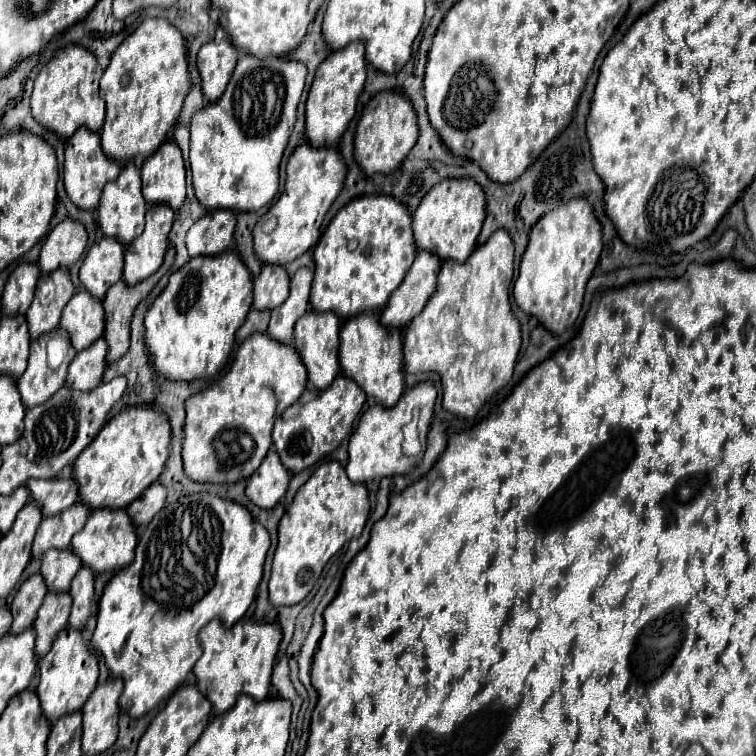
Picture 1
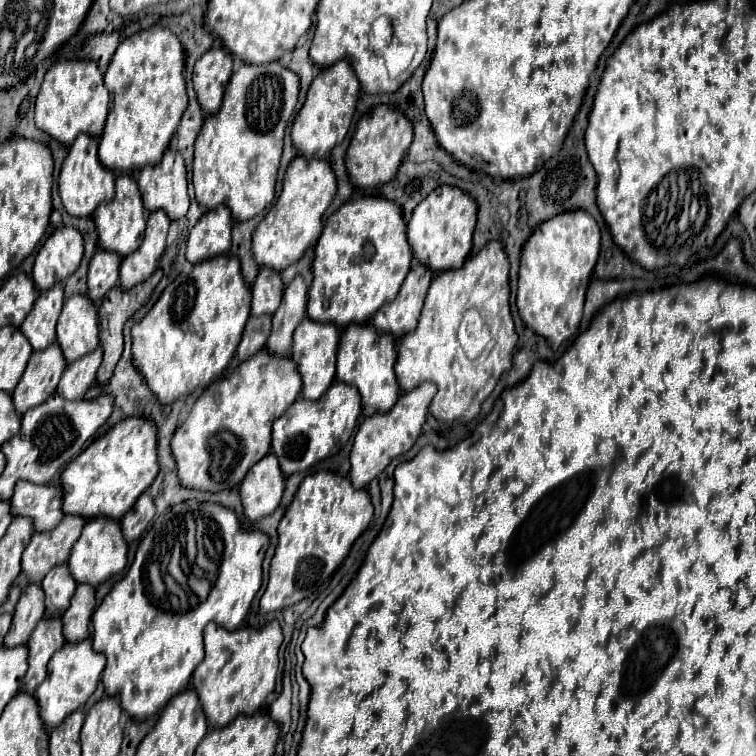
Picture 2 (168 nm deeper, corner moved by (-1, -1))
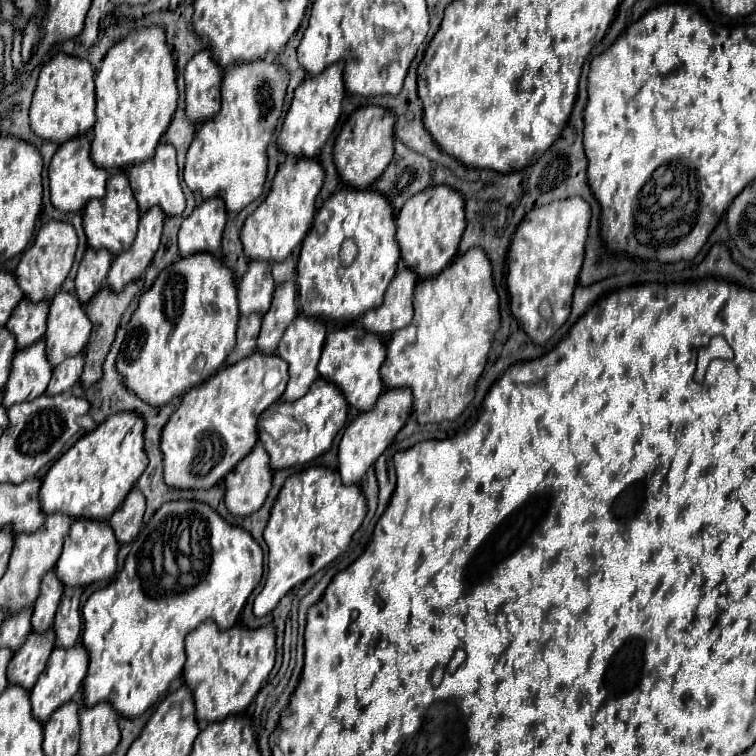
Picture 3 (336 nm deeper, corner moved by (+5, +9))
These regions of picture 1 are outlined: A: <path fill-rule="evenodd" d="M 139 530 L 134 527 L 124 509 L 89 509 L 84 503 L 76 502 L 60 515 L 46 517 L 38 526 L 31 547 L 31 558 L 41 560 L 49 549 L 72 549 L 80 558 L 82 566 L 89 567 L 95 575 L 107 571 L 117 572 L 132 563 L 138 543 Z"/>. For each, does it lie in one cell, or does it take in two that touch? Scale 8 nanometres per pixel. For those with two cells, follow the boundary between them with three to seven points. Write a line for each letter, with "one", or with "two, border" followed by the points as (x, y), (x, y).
A: two, border (91, 510), (83, 527), (71, 539), (71, 547)

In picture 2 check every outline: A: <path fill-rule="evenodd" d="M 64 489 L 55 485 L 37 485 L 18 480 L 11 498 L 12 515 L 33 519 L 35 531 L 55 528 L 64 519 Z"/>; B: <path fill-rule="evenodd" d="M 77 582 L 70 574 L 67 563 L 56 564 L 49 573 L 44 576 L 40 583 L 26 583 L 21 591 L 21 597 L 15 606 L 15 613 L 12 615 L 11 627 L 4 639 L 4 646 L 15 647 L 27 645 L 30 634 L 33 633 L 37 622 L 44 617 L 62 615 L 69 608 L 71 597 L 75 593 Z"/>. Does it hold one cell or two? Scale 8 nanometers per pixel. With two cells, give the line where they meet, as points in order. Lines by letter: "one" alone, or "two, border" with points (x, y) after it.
A: one
B: two, border (40, 583), (39, 585), (44, 591), (44, 613), (46, 616)

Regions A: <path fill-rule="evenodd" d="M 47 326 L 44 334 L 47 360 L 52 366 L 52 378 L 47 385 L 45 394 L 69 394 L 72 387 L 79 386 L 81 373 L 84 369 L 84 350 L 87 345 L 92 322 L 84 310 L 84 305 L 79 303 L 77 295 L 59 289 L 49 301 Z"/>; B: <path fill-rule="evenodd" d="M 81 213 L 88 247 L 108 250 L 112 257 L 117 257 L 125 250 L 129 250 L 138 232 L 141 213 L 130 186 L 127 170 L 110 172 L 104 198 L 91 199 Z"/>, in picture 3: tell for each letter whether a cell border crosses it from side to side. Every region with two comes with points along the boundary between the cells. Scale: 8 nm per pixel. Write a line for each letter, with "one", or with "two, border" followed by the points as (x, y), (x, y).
A: two, border (83, 353), (71, 355), (52, 368)
B: one

